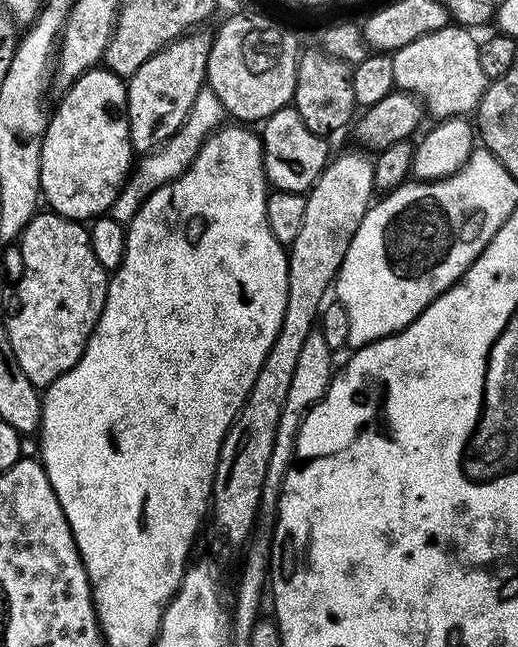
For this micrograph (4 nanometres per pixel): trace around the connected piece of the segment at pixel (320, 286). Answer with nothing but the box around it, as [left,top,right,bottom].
[210,152,374,545]

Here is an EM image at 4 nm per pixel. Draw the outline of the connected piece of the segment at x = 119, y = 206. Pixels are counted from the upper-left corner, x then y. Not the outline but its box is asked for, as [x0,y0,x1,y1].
[110,86,226,225]

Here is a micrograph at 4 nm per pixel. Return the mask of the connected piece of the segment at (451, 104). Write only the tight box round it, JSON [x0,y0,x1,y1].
[391,26,490,121]

